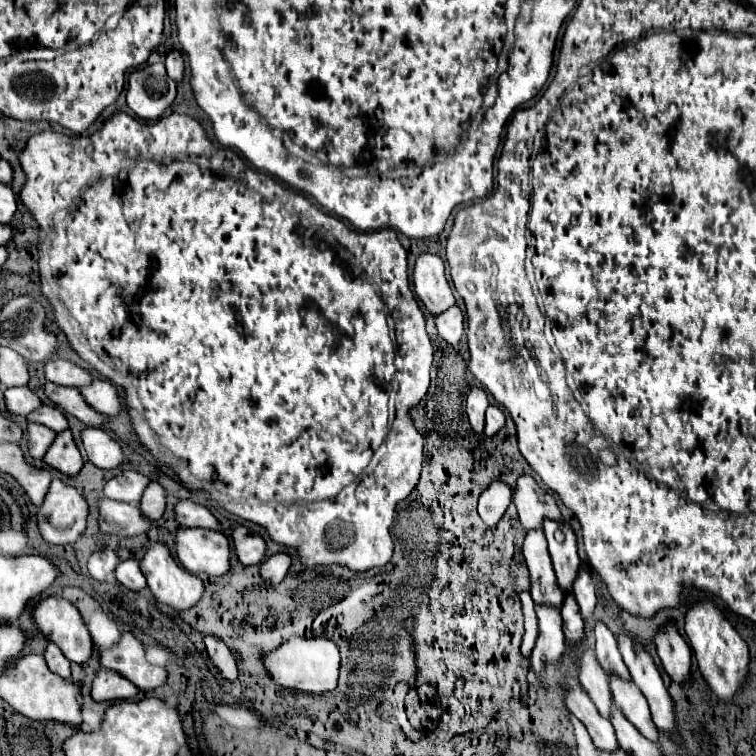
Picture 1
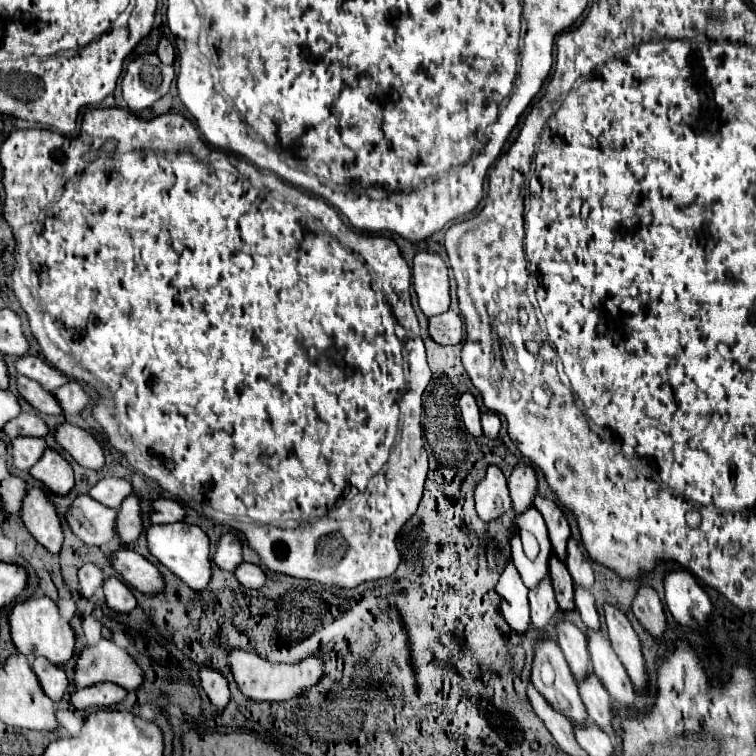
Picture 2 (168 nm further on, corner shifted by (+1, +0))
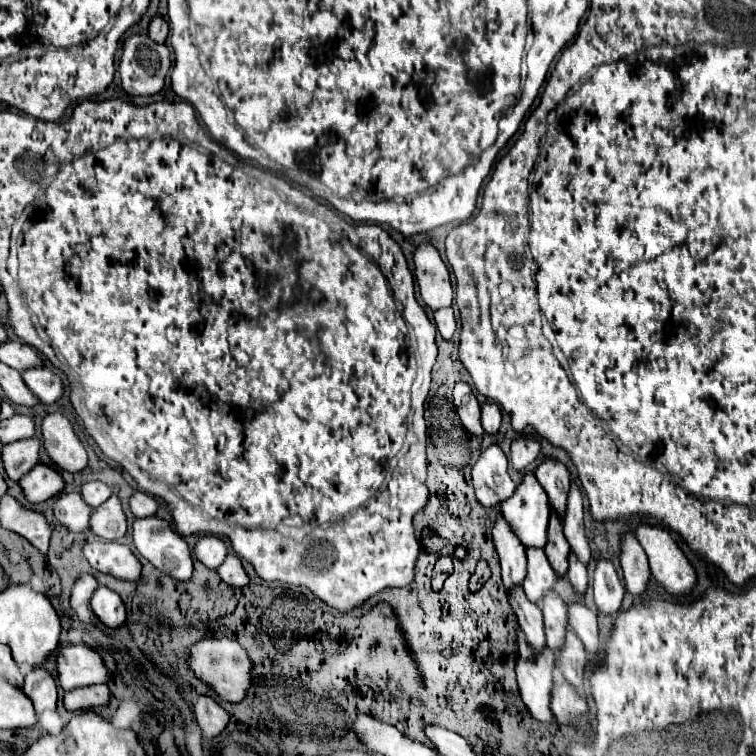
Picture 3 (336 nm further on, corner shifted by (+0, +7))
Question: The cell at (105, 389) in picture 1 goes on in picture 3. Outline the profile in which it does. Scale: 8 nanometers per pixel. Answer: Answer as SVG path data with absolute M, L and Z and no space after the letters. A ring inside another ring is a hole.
M37 366L21 372L21 378L29 392L39 398L43 404L53 404L63 394L63 384L57 374L53 374L47 366Z

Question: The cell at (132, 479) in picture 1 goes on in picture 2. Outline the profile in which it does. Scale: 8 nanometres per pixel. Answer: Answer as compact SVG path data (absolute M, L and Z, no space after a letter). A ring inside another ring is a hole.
M106 477L102 481L98 481L92 489L90 489L90 495L108 505L108 507L114 507L118 509L122 505L122 501L134 491L134 487L126 481L126 479L118 479L118 477Z

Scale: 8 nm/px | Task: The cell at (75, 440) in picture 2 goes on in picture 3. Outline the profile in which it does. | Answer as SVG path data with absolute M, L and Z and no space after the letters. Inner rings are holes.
M55 412L43 418L41 438L43 448L57 470L75 474L87 466L87 452L63 414Z

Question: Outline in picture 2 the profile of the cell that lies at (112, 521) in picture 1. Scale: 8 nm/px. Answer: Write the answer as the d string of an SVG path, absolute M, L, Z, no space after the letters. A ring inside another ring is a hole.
M78 495L66 513L72 531L88 545L106 545L118 539L116 517L118 509L106 507L90 495Z

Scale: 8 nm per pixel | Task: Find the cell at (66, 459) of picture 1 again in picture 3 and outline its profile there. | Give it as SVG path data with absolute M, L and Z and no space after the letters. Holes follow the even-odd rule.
M37 464L29 474L19 480L19 486L27 502L39 504L63 490L63 478L53 468Z

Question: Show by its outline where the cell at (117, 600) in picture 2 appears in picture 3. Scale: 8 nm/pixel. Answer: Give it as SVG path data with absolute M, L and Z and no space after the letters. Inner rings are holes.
M99 586L95 590L91 598L91 610L107 628L121 628L125 624L125 616L127 616L125 604L113 590L105 586Z

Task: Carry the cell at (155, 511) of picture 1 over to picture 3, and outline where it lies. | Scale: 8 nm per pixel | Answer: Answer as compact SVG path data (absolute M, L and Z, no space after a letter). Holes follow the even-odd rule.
M117 496L97 506L89 518L89 530L105 540L119 540L127 532L127 518Z

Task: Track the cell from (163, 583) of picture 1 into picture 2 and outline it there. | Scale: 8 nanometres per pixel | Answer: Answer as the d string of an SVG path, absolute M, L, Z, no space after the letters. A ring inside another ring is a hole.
M120 549L112 557L114 569L120 571L120 577L138 589L144 595L158 595L164 591L164 575L158 571L154 563L132 549Z

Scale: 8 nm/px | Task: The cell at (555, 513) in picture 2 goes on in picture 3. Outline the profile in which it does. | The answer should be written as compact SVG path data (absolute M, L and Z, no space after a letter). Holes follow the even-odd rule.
M547 458L537 466L535 476L537 476L539 484L545 488L551 506L557 508L557 512L561 512L561 516L563 516L565 500L567 500L567 492L569 492L569 470L567 470L567 466Z

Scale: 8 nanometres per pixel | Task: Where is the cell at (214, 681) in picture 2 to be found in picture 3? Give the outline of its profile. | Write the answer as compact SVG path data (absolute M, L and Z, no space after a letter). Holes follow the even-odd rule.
M199 696L193 710L201 728L201 736L207 740L219 736L229 722L229 714L223 710L223 706L209 696Z

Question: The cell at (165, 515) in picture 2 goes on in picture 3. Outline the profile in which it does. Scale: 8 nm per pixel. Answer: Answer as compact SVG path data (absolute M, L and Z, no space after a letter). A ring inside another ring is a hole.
M135 492L129 498L129 508L135 514L135 518L147 518L147 516L153 516L157 512L157 502L149 494Z

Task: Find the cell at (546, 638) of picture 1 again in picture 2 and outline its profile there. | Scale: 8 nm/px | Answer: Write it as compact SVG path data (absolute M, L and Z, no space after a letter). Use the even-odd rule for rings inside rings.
M540 583L536 589L530 591L530 617L532 617L532 625L536 627L536 631L544 631L550 621L554 621L556 613L558 613L558 603L554 599L554 589L552 583Z

